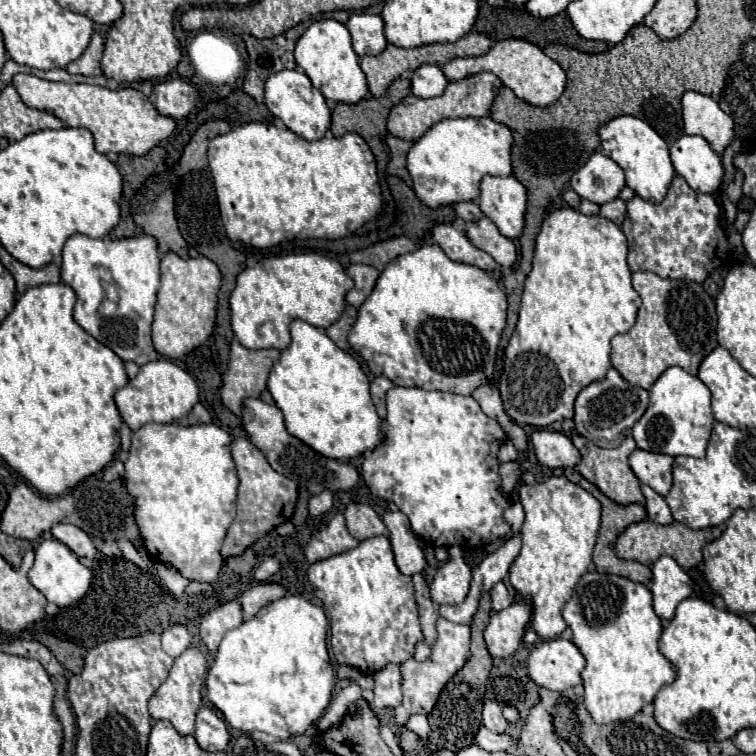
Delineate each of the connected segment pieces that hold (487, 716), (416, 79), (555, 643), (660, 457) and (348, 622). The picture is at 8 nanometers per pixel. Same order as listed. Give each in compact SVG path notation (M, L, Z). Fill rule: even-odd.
M486 700L486 702L484 702L482 720L484 720L484 726L486 726L490 732L504 732L504 730L508 728L508 722L506 722L506 718L502 716L502 710L500 710L498 702L492 702L492 700Z
M422 64L412 74L412 94L418 98L434 98L440 96L448 84L440 66Z
M566 638L542 640L528 658L528 676L542 688L566 690L582 684L580 672L586 660L582 652Z
M636 448L630 454L630 468L642 484L648 484L660 496L666 496L672 486L672 462L668 454L656 454Z
M374 536L362 540L356 548L330 556L326 560L314 562L308 568L308 580L316 588L314 594L322 600L328 620L330 620L330 646L340 664L358 668L360 672L376 672L388 662L404 662L412 658L414 646L422 640L422 630L418 622L418 608L414 600L412 578L404 576L396 564L392 546L386 536Z

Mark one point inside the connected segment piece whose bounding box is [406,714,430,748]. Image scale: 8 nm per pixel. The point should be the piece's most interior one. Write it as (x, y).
(418, 723)

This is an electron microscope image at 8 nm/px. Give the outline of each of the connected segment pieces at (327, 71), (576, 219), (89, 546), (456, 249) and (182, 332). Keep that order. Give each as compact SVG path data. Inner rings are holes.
M332 18L316 20L306 28L306 32L296 42L294 58L296 58L296 64L304 70L304 74L312 80L312 86L318 88L326 100L358 104L368 92L366 76L360 70L356 52L352 50L350 32L346 30L344 24Z
M560 208L554 210L552 214L548 214L548 218L542 222L542 228L536 236L536 248L534 248L534 260L532 260L532 270L526 276L524 282L524 292L522 292L522 302L520 302L520 314L518 314L518 324L516 330L506 346L506 354L504 354L504 372L502 372L498 381L498 388L502 394L502 402L504 402L504 410L506 414L518 422L518 424L528 424L528 426L550 426L552 422L562 422L566 418L574 416L574 398L578 396L578 392L588 386L594 380L602 380L610 368L610 340L616 334L628 332L634 322L636 322L636 312L640 306L640 296L636 294L636 290L630 284L630 268L626 264L626 254L628 254L628 242L626 236L622 234L622 230L612 224L612 220L606 220L602 216L586 216L574 208Z
M56 524L52 526L52 536L56 540L60 540L62 544L66 544L74 554L78 556L86 556L86 558L96 558L98 550L94 548L92 540L88 538L88 534L72 524Z
M436 224L432 230L432 238L444 250L444 254L454 262L464 262L484 272L494 272L498 266L490 254L478 250L466 238L466 234L456 230L452 224Z
M168 252L160 260L162 284L158 290L156 314L152 322L152 342L160 356L164 358L182 358L190 350L202 346L214 330L218 288L220 288L220 270L218 266L200 256L200 258L180 258L174 252Z

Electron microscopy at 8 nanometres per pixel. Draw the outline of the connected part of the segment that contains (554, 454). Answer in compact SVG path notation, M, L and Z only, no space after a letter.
M536 430L532 434L532 448L538 462L548 468L566 468L580 462L580 452L562 432Z

